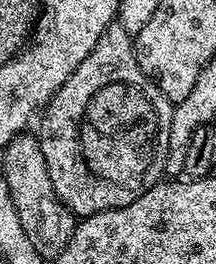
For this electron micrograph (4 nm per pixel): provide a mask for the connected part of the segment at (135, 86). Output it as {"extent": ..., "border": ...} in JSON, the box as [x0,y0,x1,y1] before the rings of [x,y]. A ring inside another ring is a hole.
{"extent":[38,22,173,218],"border":[[[113,22],[104,31],[102,38],[98,38],[94,50],[84,61],[83,68],[74,70],[74,74],[70,74],[70,78],[66,78],[64,85],[52,95],[51,100],[48,101],[39,117],[39,120],[41,120],[38,139],[42,146],[42,154],[46,158],[46,170],[50,170],[50,182],[54,186],[60,201],[72,211],[73,216],[83,218],[106,210],[121,208],[130,202],[134,202],[134,198],[138,198],[147,188],[152,188],[155,184],[161,183],[164,155],[170,142],[170,118],[172,117],[173,107],[172,101],[166,98],[166,94],[162,94],[162,90],[158,90],[158,86],[154,86],[154,82],[144,73],[142,66],[138,66],[133,33],[127,32],[119,22]]]}

